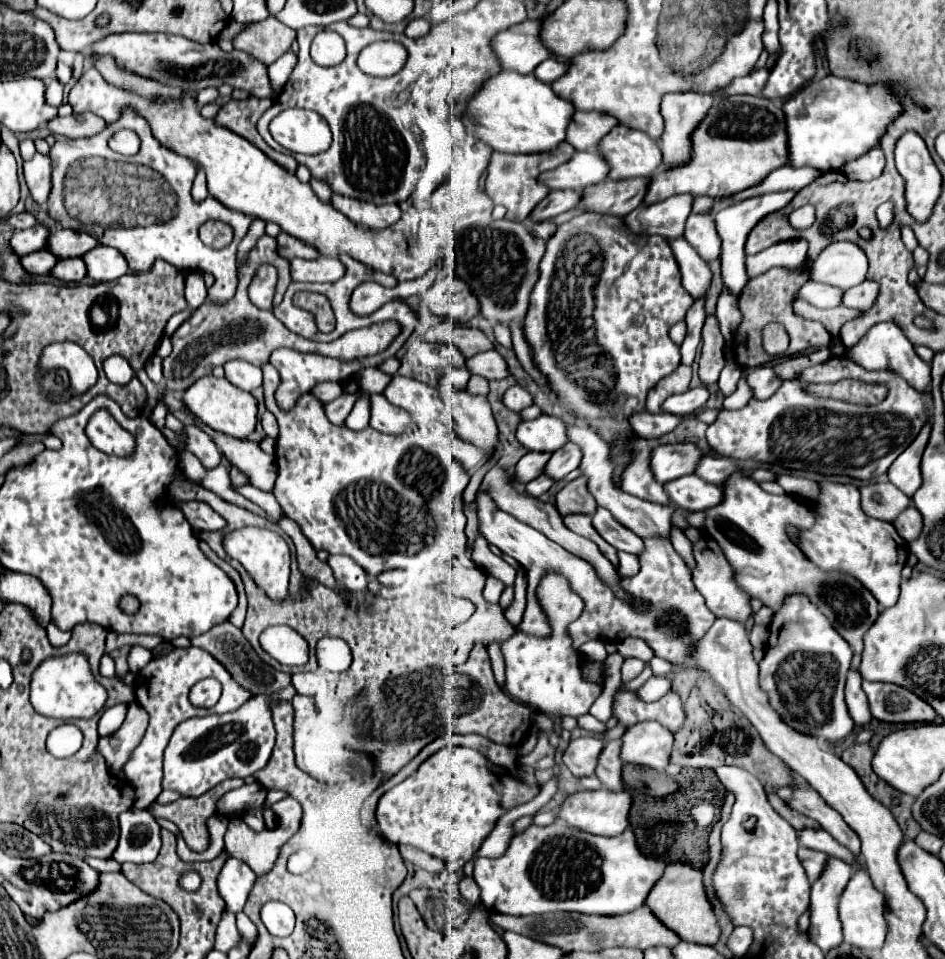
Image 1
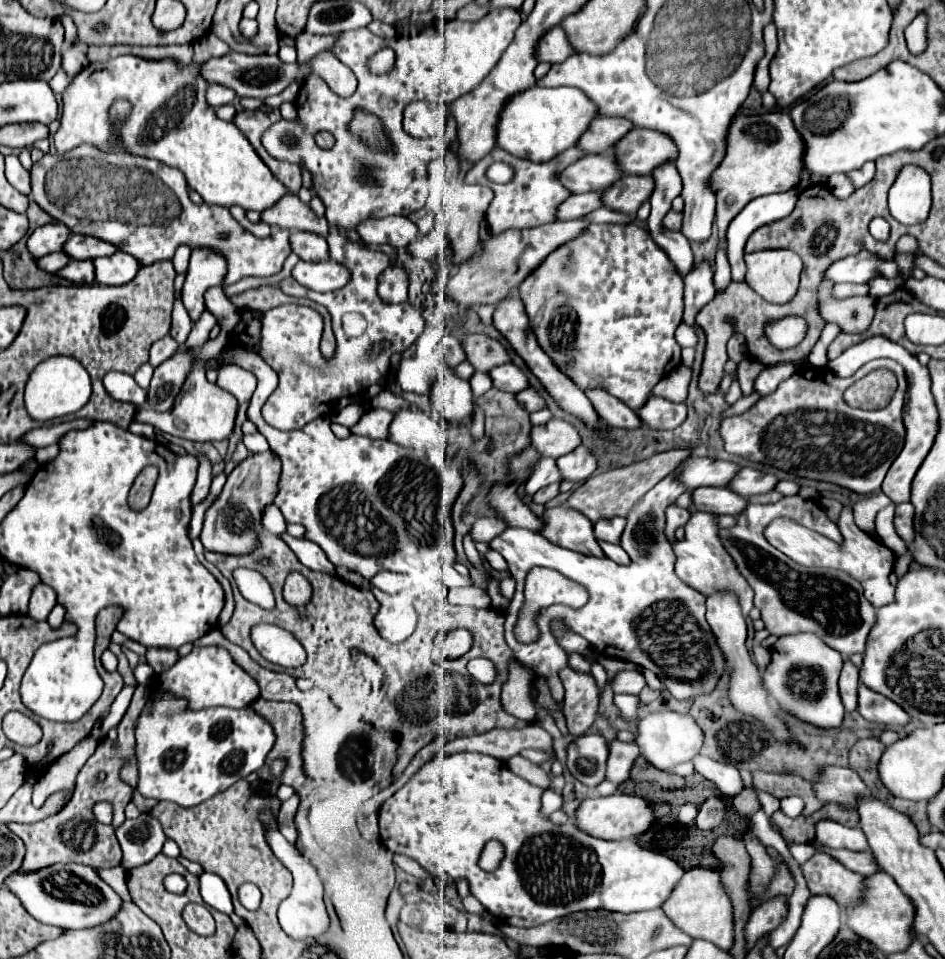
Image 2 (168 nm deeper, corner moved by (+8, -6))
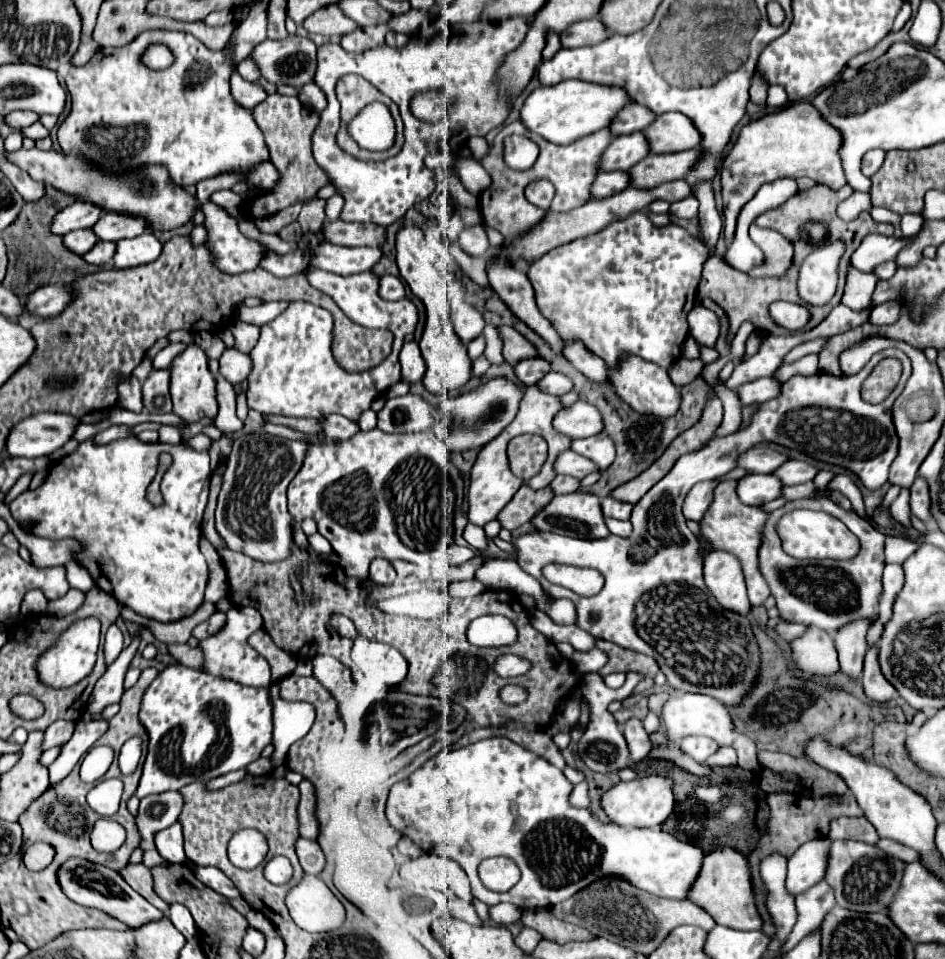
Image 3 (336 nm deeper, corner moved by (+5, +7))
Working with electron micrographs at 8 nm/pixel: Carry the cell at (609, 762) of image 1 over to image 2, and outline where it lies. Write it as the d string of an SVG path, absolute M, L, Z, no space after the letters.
M613 741L609 745L609 759L607 759L607 781L619 785L629 777L629 769L633 761L639 757L639 747L635 743Z

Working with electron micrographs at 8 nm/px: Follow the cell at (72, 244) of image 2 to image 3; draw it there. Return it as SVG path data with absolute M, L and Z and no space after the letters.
M104 214L98 224L92 228L100 240L118 242L124 238L136 238L150 230L150 222L142 216L130 216L130 214Z

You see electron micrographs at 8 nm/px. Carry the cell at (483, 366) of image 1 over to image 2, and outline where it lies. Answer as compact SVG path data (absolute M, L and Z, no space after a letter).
M505 363L503 367L493 367L489 371L489 377L493 381L493 387L501 391L519 393L527 387L527 377L513 363Z

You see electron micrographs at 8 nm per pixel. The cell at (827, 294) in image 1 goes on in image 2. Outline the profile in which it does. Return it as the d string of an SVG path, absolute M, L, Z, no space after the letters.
M845 283L845 285L835 285L831 295L835 299L847 299L847 297L855 297L855 295L867 295L869 291L869 285L863 283L863 285L853 285L853 283Z

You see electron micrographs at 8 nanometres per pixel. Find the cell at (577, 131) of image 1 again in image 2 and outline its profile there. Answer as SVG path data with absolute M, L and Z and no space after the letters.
M601 117L591 121L591 127L579 139L577 147L585 153L603 153L609 151L625 133L633 129L631 121L621 117Z

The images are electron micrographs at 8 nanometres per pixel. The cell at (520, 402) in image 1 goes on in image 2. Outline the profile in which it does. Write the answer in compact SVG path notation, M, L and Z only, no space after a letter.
M523 389L523 391L519 391L517 395L515 395L517 399L519 399L519 405L525 409L525 411L539 411L539 409L543 409L545 407L545 401L533 391L533 389Z

